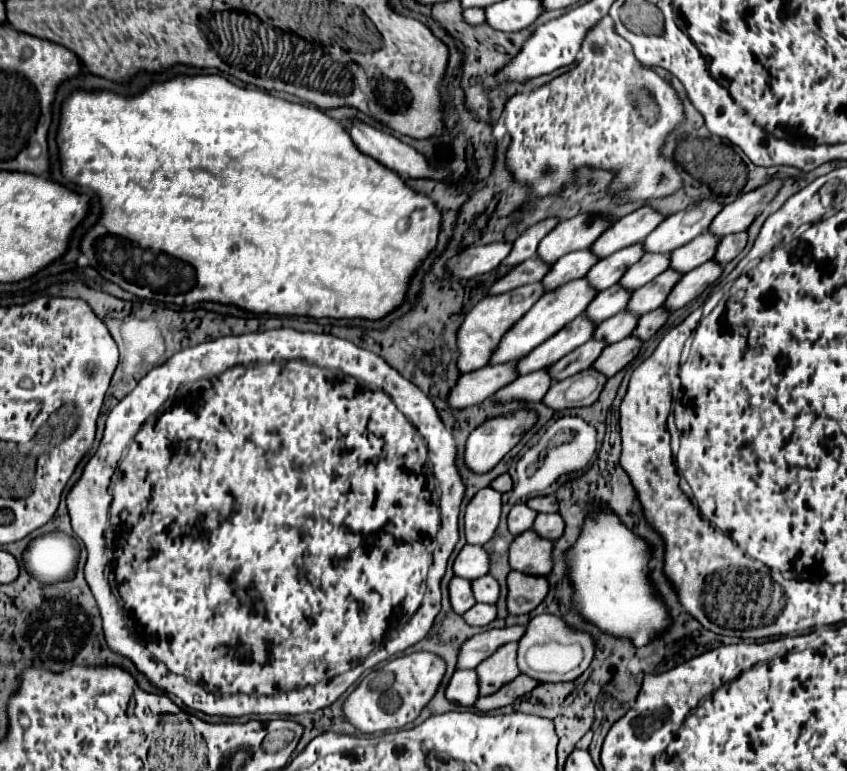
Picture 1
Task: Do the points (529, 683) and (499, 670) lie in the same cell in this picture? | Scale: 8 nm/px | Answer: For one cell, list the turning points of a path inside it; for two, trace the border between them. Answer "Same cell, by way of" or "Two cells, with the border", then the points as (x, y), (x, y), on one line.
Two cells, with the border (479, 696), (497, 693), (498, 689), (502, 688), (502, 685), (513, 681), (521, 674)

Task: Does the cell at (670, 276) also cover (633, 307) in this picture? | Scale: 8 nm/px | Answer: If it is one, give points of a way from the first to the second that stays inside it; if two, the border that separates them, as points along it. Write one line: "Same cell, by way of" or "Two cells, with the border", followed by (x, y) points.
Same cell, by way of (650, 296)

